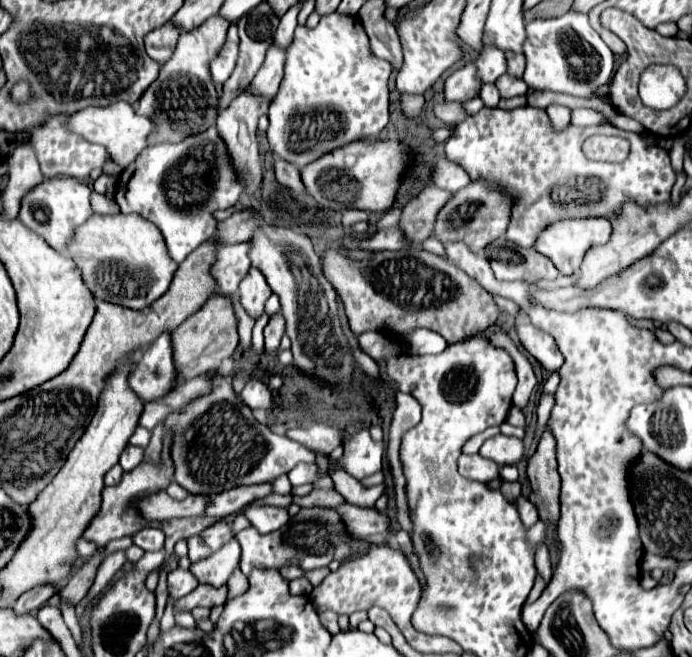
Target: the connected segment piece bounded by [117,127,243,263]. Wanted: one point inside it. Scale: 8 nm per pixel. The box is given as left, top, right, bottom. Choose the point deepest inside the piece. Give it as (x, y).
(177, 187)

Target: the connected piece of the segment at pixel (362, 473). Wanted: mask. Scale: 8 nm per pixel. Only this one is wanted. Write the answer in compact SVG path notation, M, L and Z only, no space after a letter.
M361 429L359 433L348 435L344 430L341 432L343 444L343 457L335 463L335 469L343 469L357 481L373 475L375 471L383 469L383 443L375 443L369 437L367 429Z

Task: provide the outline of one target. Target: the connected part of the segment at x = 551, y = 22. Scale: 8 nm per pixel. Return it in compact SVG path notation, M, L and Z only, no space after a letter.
M569 11L557 19L537 19L527 25L527 41L523 47L527 67L523 81L535 91L567 93L581 99L595 97L597 89L611 81L613 53L589 25L587 15Z

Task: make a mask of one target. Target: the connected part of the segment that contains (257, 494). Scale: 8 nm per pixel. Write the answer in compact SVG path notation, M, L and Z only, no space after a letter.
M257 483L251 487L235 487L235 489L229 489L229 491L215 495L211 499L205 515L223 519L223 517L233 515L233 513L241 511L243 507L247 507L253 499L265 499L271 493L273 493L273 483Z

